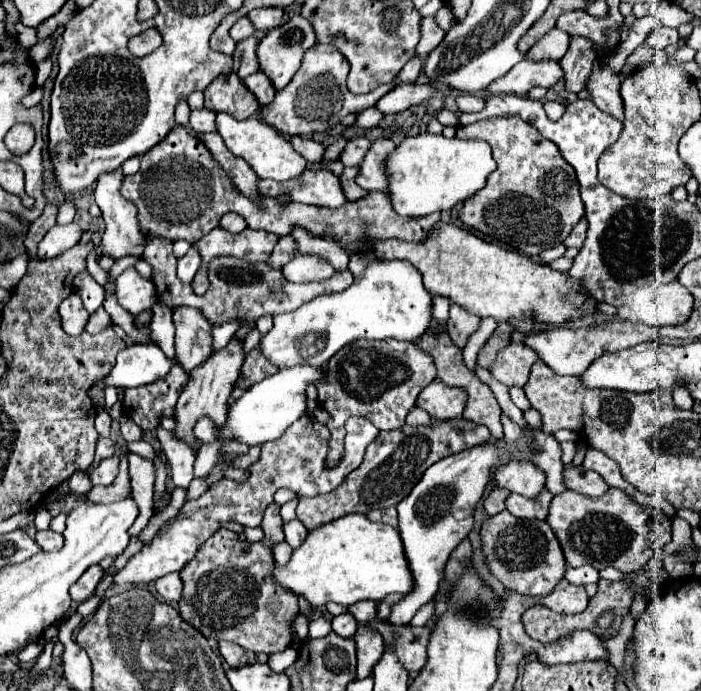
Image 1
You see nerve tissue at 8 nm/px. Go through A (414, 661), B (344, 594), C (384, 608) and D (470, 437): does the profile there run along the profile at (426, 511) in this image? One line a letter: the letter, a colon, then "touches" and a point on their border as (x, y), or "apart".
A: touches (397, 625)
B: touches (408, 562)
C: touches (391, 608)
D: touches (438, 461)

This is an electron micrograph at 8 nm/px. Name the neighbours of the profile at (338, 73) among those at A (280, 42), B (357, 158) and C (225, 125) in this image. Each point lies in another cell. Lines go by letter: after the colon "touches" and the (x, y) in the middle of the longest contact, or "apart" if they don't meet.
A: touches (299, 66)
B: apart
C: touches (271, 126)

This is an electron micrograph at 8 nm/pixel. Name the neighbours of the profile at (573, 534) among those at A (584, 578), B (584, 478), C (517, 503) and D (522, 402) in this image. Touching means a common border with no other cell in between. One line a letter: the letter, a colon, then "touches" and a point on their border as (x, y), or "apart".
A: touches (584, 564)
B: touches (590, 495)
C: touches (549, 508)
D: apart

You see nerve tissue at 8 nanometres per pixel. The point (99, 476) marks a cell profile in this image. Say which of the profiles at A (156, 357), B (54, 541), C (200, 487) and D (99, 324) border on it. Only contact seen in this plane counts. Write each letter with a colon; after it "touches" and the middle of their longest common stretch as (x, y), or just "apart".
A: apart
B: apart
C: apart
D: apart

